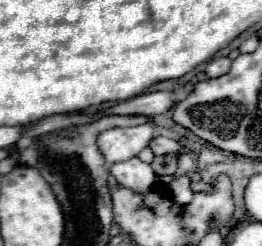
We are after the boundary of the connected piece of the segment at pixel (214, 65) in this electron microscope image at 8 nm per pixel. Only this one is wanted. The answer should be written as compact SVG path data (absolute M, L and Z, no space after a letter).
M215 57L207 63L205 67L205 73L207 77L219 77L219 75L225 75L231 67L231 59L229 57Z

